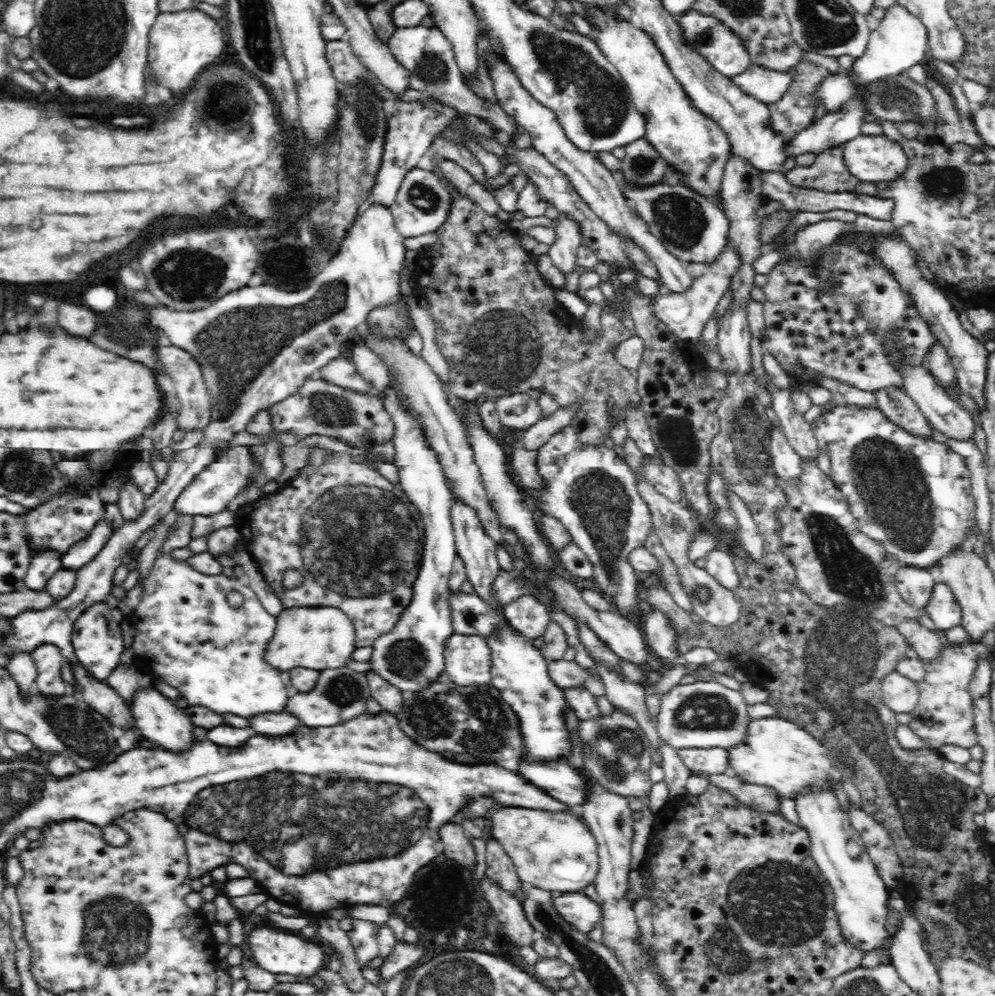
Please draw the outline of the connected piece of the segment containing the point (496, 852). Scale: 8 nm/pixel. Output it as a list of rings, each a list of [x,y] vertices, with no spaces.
[[[492,834],[490,836],[491,838],[488,838],[488,842],[486,842],[486,875],[496,879],[496,883],[500,883],[500,887],[504,887],[504,890],[514,895],[514,890],[520,888],[521,881],[502,844],[494,839]]]

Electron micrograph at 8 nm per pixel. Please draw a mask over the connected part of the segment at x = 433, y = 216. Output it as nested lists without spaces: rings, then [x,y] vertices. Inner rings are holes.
[[[414,166],[402,178],[396,190],[396,198],[389,207],[393,211],[398,232],[402,236],[408,238],[420,236],[436,232],[442,226],[442,222],[446,220],[447,211],[450,210],[450,193],[434,173]]]

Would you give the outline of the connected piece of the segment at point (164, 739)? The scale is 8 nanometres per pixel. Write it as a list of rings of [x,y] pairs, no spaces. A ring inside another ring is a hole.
[[[146,687],[138,691],[133,699],[129,702],[131,707],[134,726],[138,732],[142,735],[142,739],[150,742],[152,746],[156,748],[162,748],[168,750],[171,753],[184,753],[185,750],[190,750],[191,746],[198,742],[196,735],[197,727],[190,721],[190,718],[182,712],[181,708],[178,708],[166,695],[160,694],[154,687]]]

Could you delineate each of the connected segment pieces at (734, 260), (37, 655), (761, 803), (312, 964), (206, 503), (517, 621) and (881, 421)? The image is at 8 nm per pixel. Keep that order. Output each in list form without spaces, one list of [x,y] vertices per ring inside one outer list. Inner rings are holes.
[[[728,244],[720,257],[715,260],[715,264],[709,266],[703,275],[697,277],[686,292],[670,293],[663,291],[652,297],[652,311],[654,311],[656,319],[668,327],[677,338],[688,342],[698,341],[718,301],[727,291],[732,274],[740,266],[740,263],[738,263],[740,259],[738,258],[740,258],[740,255]]]
[[[42,643],[30,652],[37,670],[35,680],[38,692],[44,697],[61,697],[72,695],[72,687],[62,679],[62,662],[60,648],[50,643]]]
[[[690,770],[690,775],[704,777],[709,784],[716,785],[730,795],[734,795],[734,798],[746,807],[751,808],[752,811],[766,812],[772,816],[780,813],[780,797],[784,796],[781,796],[771,786],[742,781],[729,771],[722,772],[722,774],[712,774],[711,772]]]
[[[271,924],[254,927],[248,934],[247,945],[248,957],[261,969],[275,974],[290,974],[296,978],[310,980],[316,976],[316,972],[325,967],[325,953],[312,940],[302,940],[292,932],[272,926]]]
[[[234,446],[230,449],[226,449],[224,456],[218,458],[218,462],[212,462],[212,464],[203,472],[200,472],[200,474],[178,494],[178,498],[176,498],[174,504],[172,504],[172,509],[181,515],[194,516],[195,514],[202,514],[206,518],[213,514],[218,514],[218,512],[222,512],[222,510],[226,508],[226,505],[248,484],[252,472],[256,468],[256,466],[254,466],[254,460],[252,459],[247,447]]]
[[[522,595],[506,604],[503,616],[516,631],[528,639],[542,636],[550,622],[547,607],[532,595]]]
[[[854,404],[835,406],[832,412],[817,416],[811,424],[821,452],[830,458],[832,481],[849,504],[860,504],[874,522],[873,539],[882,543],[903,565],[936,572],[942,560],[967,544],[966,536],[976,526],[970,472],[964,458],[951,450],[946,441],[916,435],[898,426],[877,407]]]

